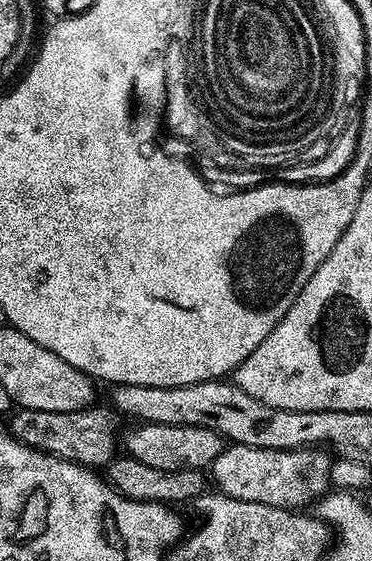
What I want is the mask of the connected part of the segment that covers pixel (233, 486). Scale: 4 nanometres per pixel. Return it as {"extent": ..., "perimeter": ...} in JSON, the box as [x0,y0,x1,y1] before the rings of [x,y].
{"extent":[212,443,332,511],"perimeter":[[[233,443],[227,444],[223,448],[221,455],[215,459],[212,466],[212,481],[216,486],[217,492],[222,493],[226,497],[232,499],[240,499],[241,501],[247,501],[248,503],[264,503],[268,507],[280,507],[281,509],[288,509],[291,511],[301,510],[304,506],[311,501],[311,503],[317,502],[319,499],[326,496],[328,490],[331,488],[332,482],[330,479],[330,466],[332,464],[332,457],[325,448],[311,447],[308,449],[289,449],[288,451],[276,451],[275,449],[265,449],[264,447],[248,447],[247,445],[236,445]]]}

